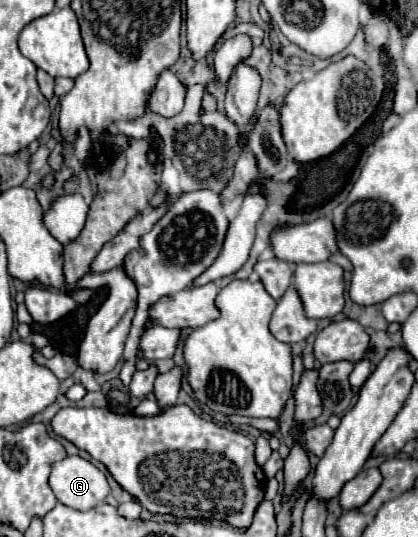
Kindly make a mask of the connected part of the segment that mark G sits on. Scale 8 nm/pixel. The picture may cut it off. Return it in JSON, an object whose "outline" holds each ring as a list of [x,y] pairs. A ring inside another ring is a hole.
{"outline":[[[66,457],[52,467],[50,487],[56,499],[72,509],[88,511],[110,493],[106,475],[82,457]]]}

